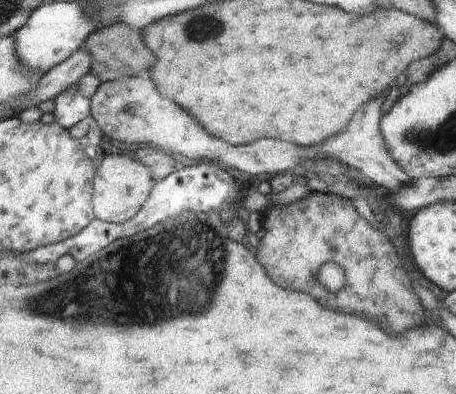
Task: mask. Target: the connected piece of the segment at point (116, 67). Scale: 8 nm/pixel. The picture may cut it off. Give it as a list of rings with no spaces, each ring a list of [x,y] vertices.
[[[120,21],[107,24],[105,28],[93,33],[84,44],[86,51],[92,56],[92,72],[101,82],[129,80],[141,74],[147,74],[157,64],[158,56],[147,44],[145,30],[132,27]]]

